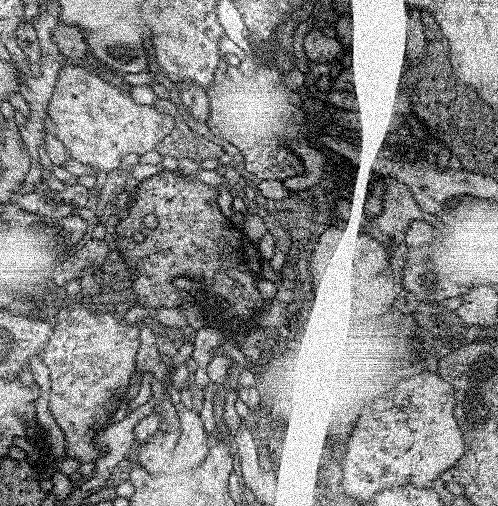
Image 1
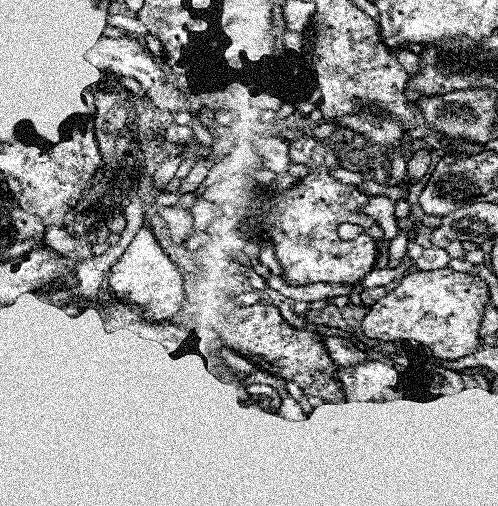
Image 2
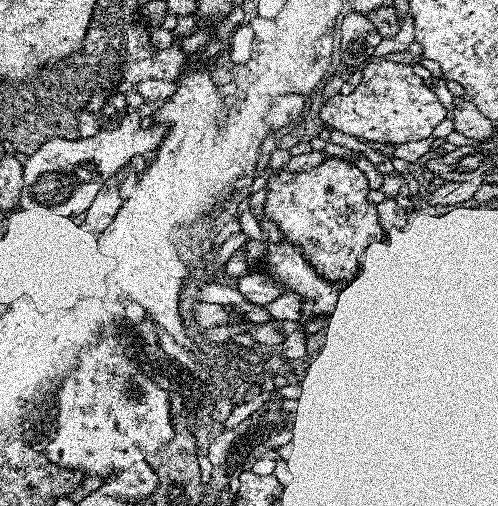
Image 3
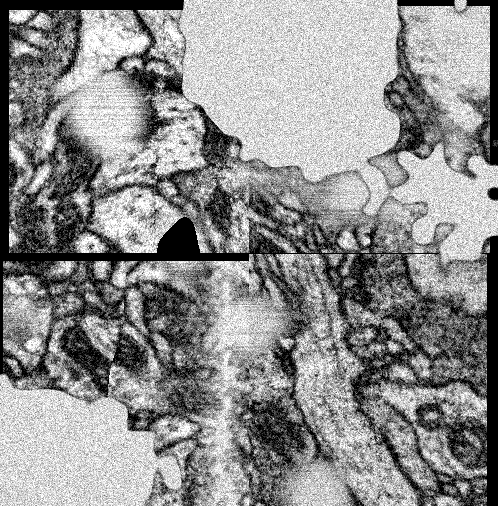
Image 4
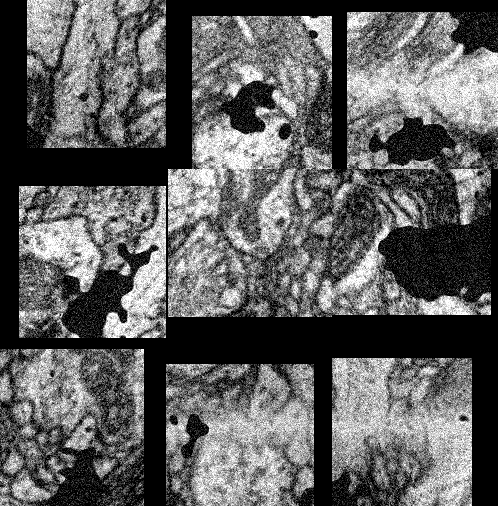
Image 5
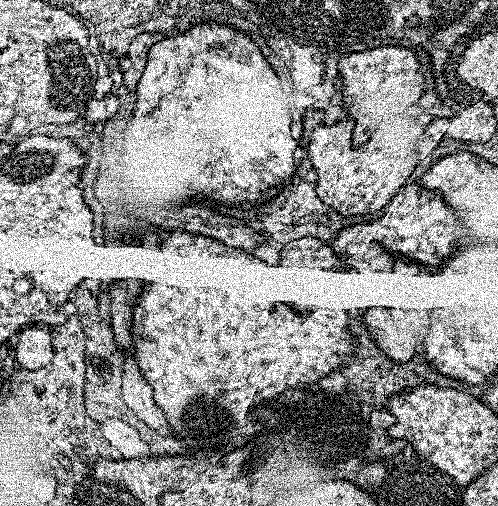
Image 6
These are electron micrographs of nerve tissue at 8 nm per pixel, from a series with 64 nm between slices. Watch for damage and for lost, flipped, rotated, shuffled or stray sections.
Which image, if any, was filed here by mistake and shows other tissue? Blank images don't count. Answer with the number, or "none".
6

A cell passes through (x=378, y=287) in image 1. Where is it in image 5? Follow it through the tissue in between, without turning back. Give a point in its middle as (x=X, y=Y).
(x=43, y=22)

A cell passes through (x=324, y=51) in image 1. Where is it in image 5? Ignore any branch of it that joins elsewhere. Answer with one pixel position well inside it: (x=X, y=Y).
(x=380, y=475)

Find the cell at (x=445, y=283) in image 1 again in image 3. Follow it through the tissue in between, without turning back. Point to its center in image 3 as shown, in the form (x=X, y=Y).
(x=99, y=216)

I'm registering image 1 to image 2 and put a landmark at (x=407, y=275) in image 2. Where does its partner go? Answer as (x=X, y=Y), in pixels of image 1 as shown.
(x=114, y=168)

